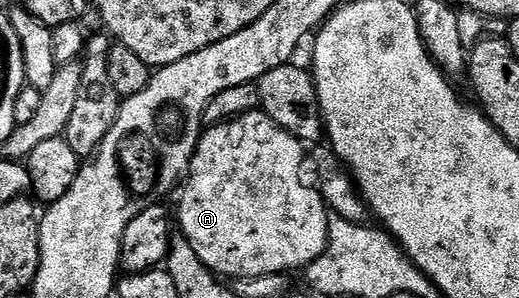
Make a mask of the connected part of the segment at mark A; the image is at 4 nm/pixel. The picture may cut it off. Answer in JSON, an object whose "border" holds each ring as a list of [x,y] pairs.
{"border":[[[260,109],[238,115],[228,123],[212,124],[197,142],[185,192],[184,187],[180,192],[181,208],[175,211],[180,234],[199,253],[199,261],[218,276],[229,275],[230,280],[300,272],[314,263],[329,243],[331,211],[319,192],[301,180],[301,169],[306,162],[306,144],[275,125]]]}

